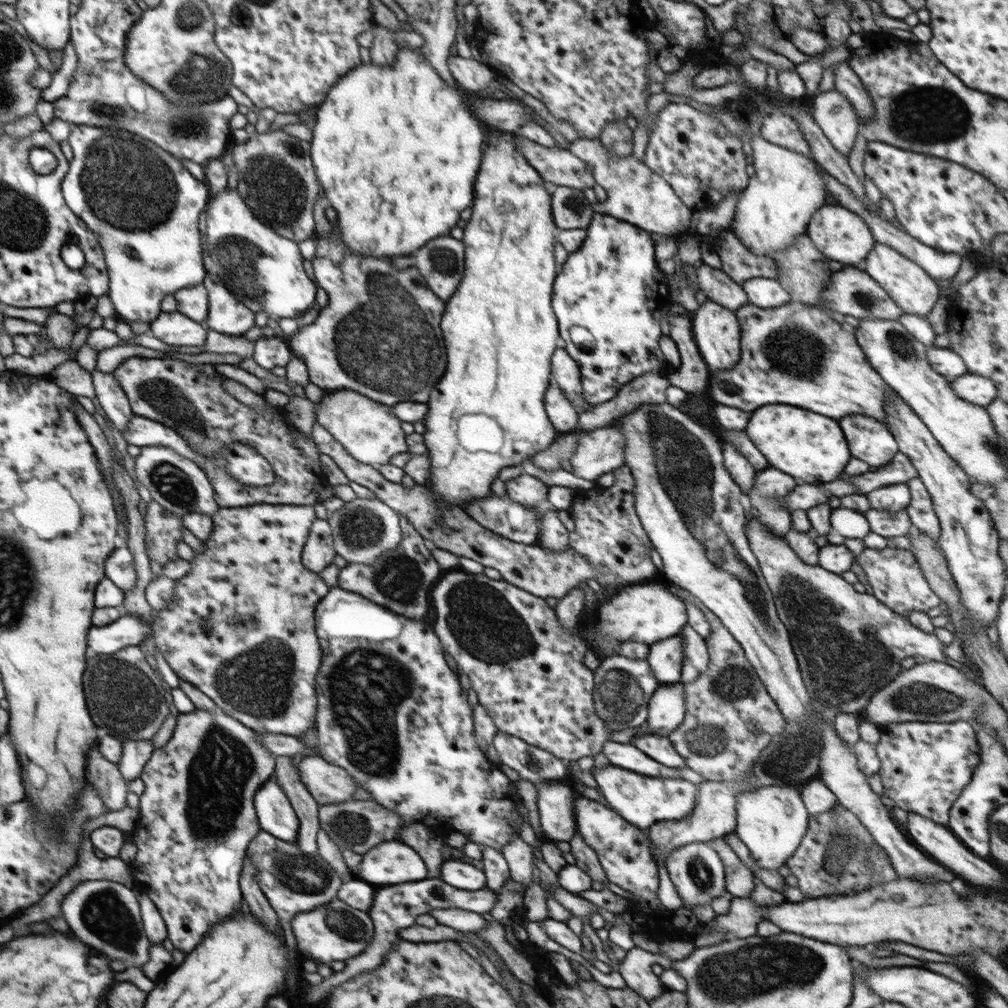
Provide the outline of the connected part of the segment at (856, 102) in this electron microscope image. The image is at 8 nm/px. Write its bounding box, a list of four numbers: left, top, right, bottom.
[833,64,873,122]

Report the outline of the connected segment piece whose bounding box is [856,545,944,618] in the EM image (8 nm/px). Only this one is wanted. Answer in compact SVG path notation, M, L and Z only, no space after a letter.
M892 545L880 551L866 547L858 556L856 564L863 568L870 584L870 592L873 592L873 595L893 612L906 618L910 611L930 612L930 616L938 616L938 612L942 612L944 604L923 578L923 572L919 564L915 563L910 551L900 551Z

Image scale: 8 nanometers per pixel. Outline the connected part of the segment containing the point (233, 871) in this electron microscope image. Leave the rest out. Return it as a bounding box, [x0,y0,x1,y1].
[130,708,276,954]

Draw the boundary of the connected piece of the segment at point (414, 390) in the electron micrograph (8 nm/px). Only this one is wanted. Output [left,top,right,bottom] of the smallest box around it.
[284,223,447,407]

